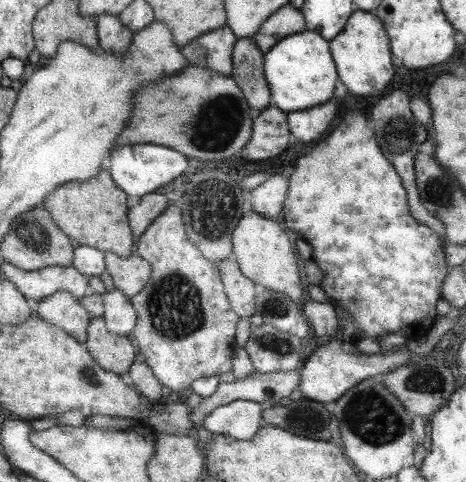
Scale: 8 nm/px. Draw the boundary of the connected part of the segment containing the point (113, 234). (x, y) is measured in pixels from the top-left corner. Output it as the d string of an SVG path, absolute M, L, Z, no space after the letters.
M107 168L99 170L93 179L77 180L57 188L44 201L55 223L81 246L97 248L102 253L113 252L121 258L134 254L135 240L128 226L128 208L125 206L125 192L115 187Z

